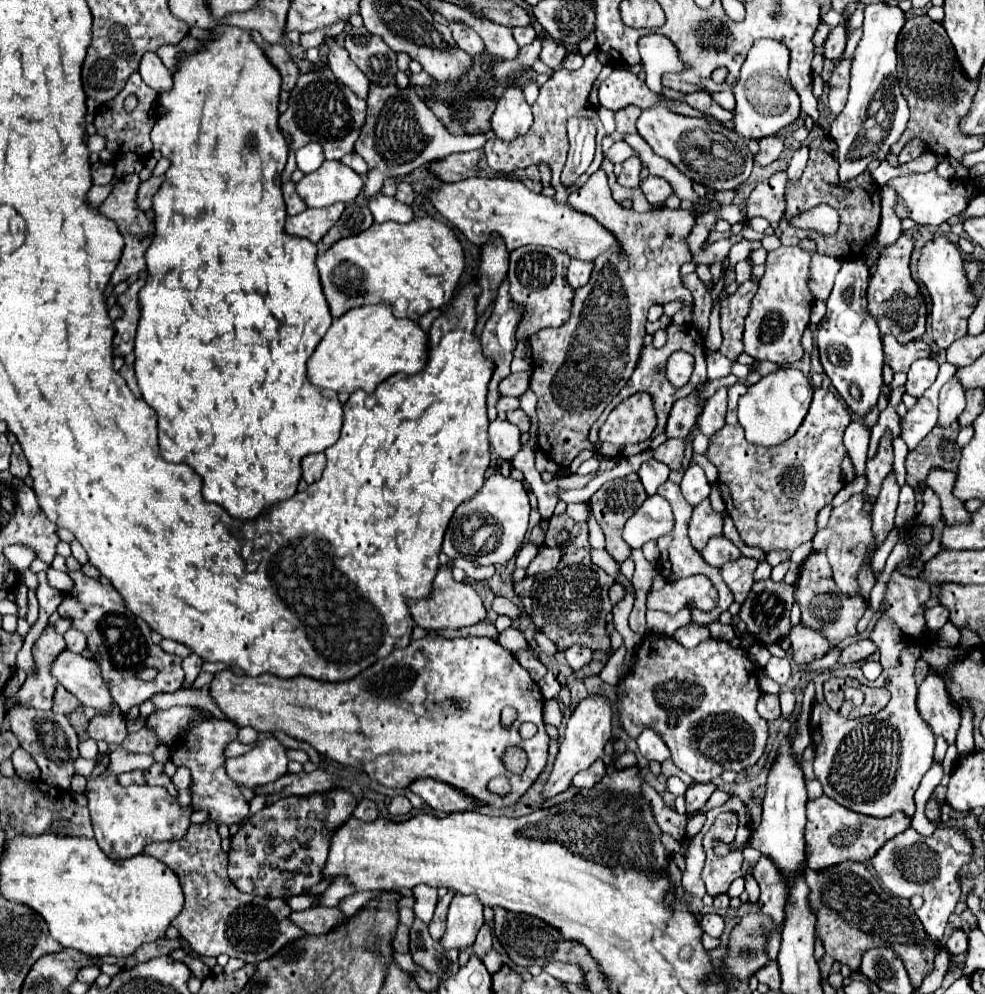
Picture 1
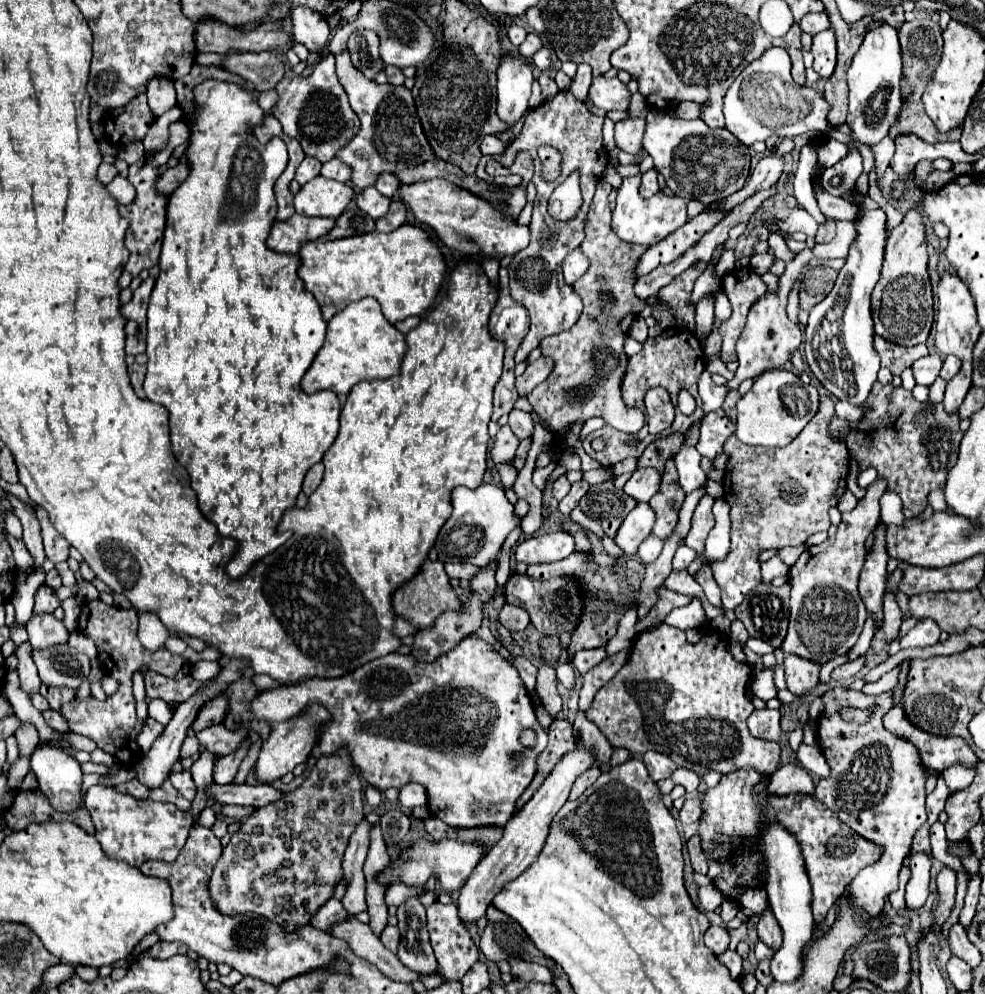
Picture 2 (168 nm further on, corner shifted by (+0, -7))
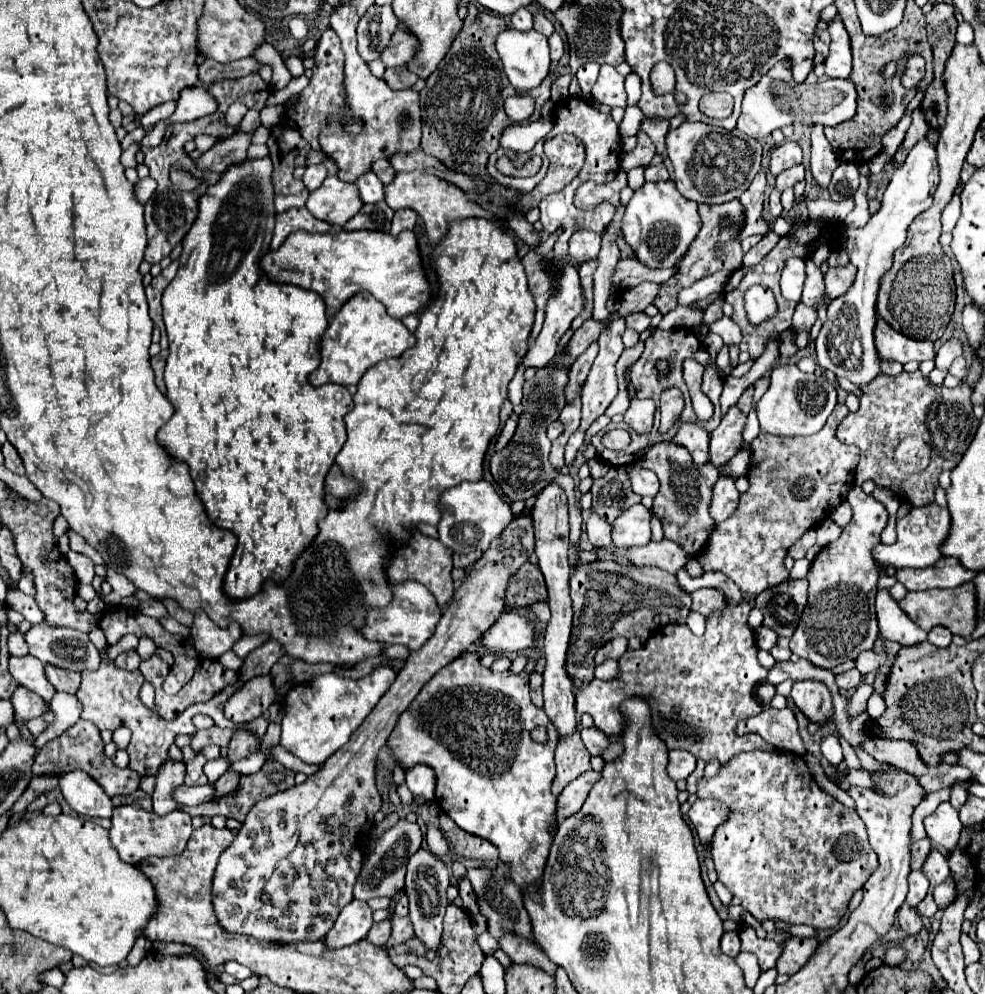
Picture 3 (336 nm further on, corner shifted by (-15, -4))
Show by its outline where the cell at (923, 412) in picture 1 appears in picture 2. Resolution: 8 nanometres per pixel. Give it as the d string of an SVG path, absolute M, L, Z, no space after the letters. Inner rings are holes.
M938 378L932 386L930 386L930 402L936 404L936 402L942 402L942 396L944 396L944 388L946 388L946 382L942 378Z

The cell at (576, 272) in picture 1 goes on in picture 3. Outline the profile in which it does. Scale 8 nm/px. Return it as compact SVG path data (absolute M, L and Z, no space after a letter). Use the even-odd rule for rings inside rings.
M577 231L569 243L569 257L575 259L579 265L593 261L599 257L601 251L601 235L593 231Z

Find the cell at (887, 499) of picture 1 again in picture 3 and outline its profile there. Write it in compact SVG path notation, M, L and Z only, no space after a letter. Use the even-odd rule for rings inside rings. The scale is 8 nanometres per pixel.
M889 589L877 591L877 621L879 621L879 633L887 641L897 641L901 645L915 645L919 641L927 639L927 633L917 627L905 611L899 607L899 603L891 597Z

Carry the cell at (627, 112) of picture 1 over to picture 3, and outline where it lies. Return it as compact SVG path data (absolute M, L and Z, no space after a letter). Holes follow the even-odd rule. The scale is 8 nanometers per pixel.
M639 131L635 137L637 137L637 147L631 153L621 157L621 167L623 169L633 169L633 167L639 167L639 165L649 165L653 155L655 155L655 145L653 145L653 141L643 131Z

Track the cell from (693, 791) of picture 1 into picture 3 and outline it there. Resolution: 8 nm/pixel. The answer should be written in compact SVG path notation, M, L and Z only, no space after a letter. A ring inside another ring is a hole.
M697 799L689 809L689 819L701 843L707 843L713 839L715 827L727 819L727 807L713 799Z

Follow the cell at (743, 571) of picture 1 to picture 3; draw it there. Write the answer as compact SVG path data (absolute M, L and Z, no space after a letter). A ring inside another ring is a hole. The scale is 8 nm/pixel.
M837 403L823 431L807 439L779 439L759 433L751 443L749 489L741 495L737 511L711 533L707 551L699 555L703 571L721 571L737 583L743 593L759 595L767 587L775 587L789 579L783 569L787 549L809 529L831 517L849 489L855 485L855 469L859 463L859 447L845 445L835 437L835 429L849 413L845 403Z

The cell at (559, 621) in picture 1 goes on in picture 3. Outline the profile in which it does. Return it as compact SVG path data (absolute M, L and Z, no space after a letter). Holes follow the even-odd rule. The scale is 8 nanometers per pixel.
M529 561L511 577L511 583L507 585L505 603L509 609L519 611L533 601L547 601L547 587L545 579L537 565L531 565Z

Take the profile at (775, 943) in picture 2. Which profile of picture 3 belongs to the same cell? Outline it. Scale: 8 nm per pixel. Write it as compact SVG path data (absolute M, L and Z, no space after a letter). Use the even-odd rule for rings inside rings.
M789 937L783 941L783 953L777 959L777 971L781 975L793 975L797 973L807 959L813 955L813 951L817 949L819 941L813 937Z

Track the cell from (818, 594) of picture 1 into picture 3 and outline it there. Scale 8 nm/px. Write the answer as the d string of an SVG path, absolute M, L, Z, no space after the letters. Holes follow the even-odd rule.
M855 485L851 489L851 495L847 495L847 501L851 503L853 509L853 519L851 523L843 529L841 537L835 539L833 543L825 545L815 561L811 563L811 569L807 573L809 579L809 601L807 607L801 615L799 627L793 633L789 641L789 649L797 653L799 657L809 659L813 665L833 669L835 665L855 659L861 651L873 649L877 641L877 615L875 615L875 593L877 593L877 579L879 579L879 565L873 557L873 549L879 545L879 535L887 527L889 513L885 505L881 505L871 494L866 494L861 486Z

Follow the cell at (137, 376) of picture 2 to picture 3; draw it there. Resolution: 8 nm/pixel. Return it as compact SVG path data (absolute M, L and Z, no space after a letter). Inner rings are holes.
M161 355L151 357L151 367L155 371L155 379L157 379L157 387L161 393L165 393L165 383L163 383L163 369L165 369L165 359Z

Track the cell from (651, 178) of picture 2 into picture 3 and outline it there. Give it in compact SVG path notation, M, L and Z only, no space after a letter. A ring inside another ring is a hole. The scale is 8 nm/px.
M655 163L645 169L645 181L667 181L667 179L669 179L669 173L663 163Z

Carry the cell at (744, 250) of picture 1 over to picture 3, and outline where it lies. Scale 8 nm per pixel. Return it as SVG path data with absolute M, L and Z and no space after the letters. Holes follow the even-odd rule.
M789 257L781 273L781 295L787 297L789 301L799 303L803 291L803 279L805 279L805 261L799 257Z

